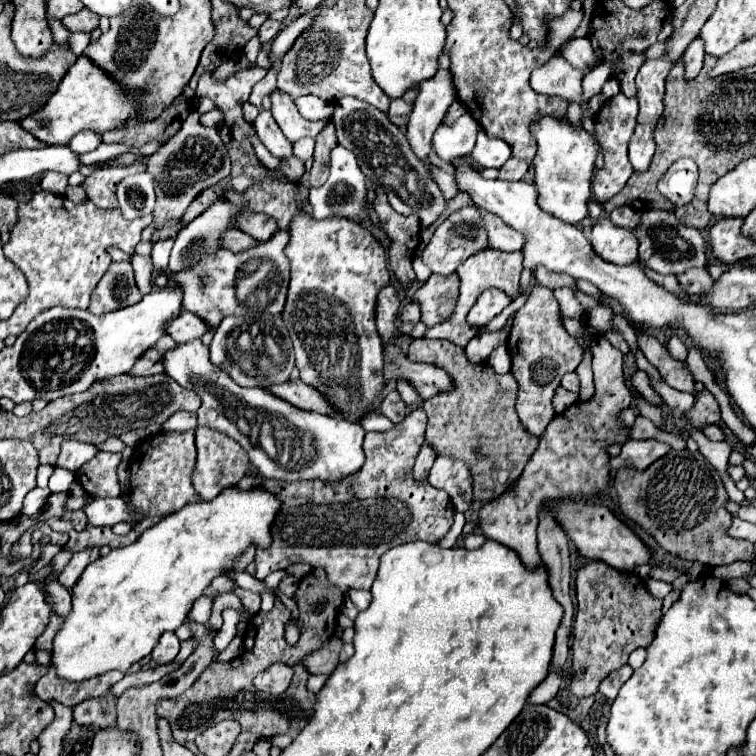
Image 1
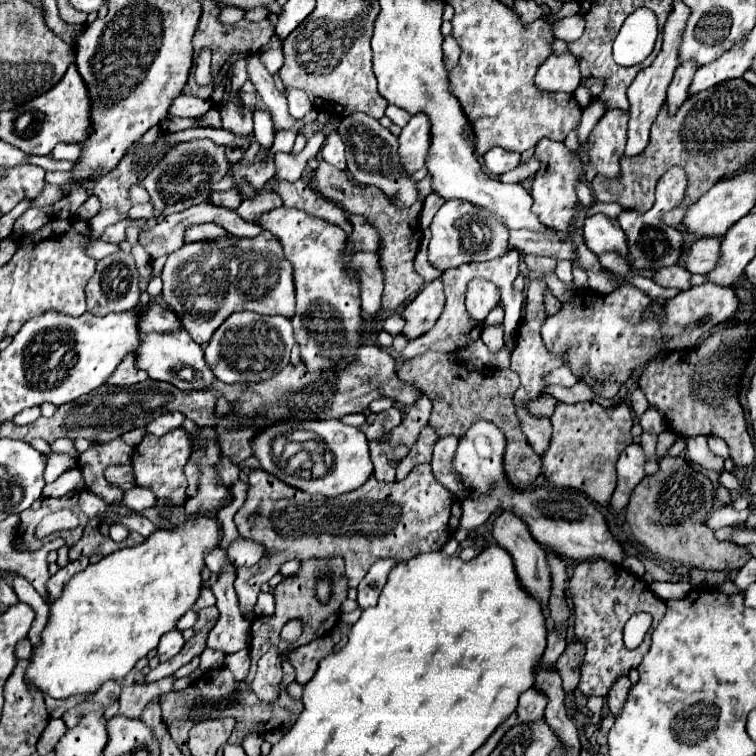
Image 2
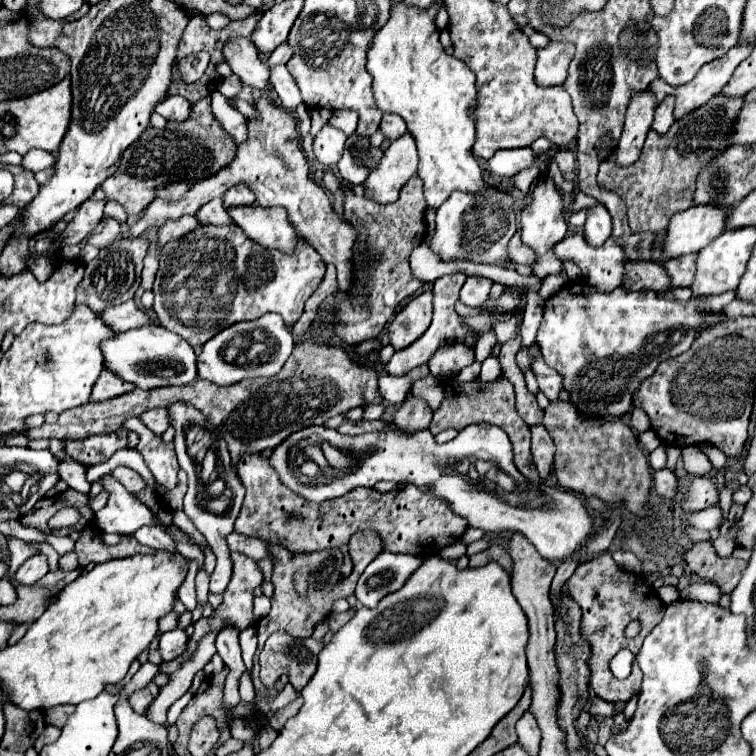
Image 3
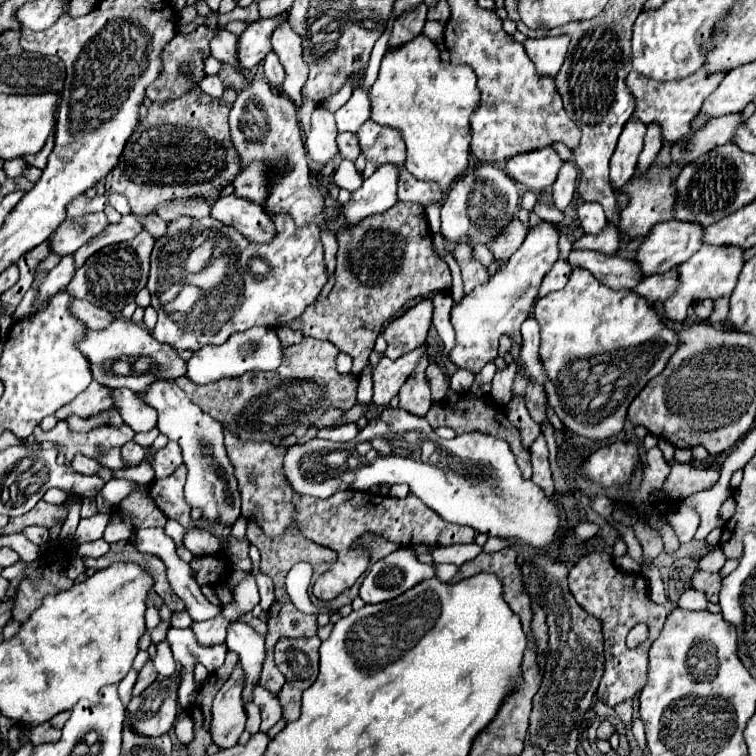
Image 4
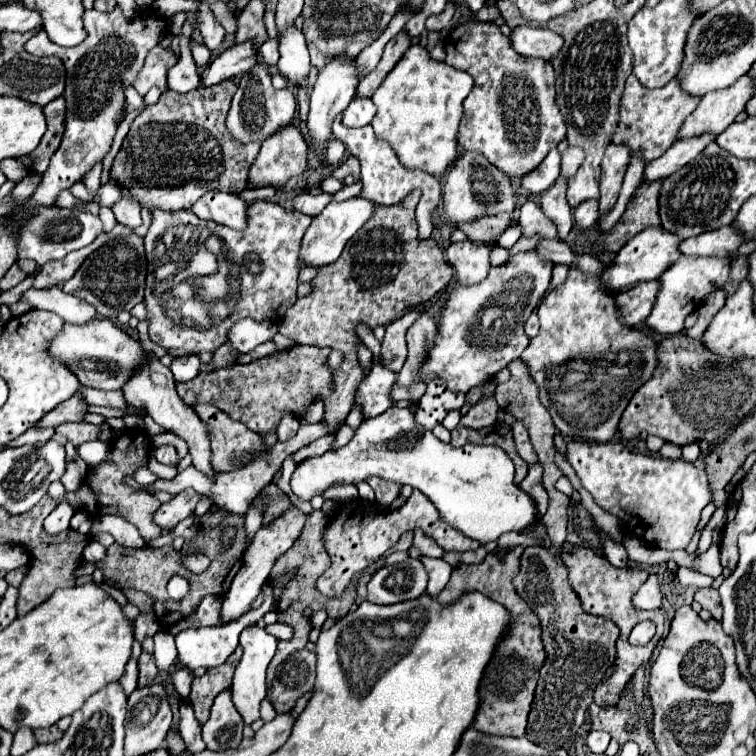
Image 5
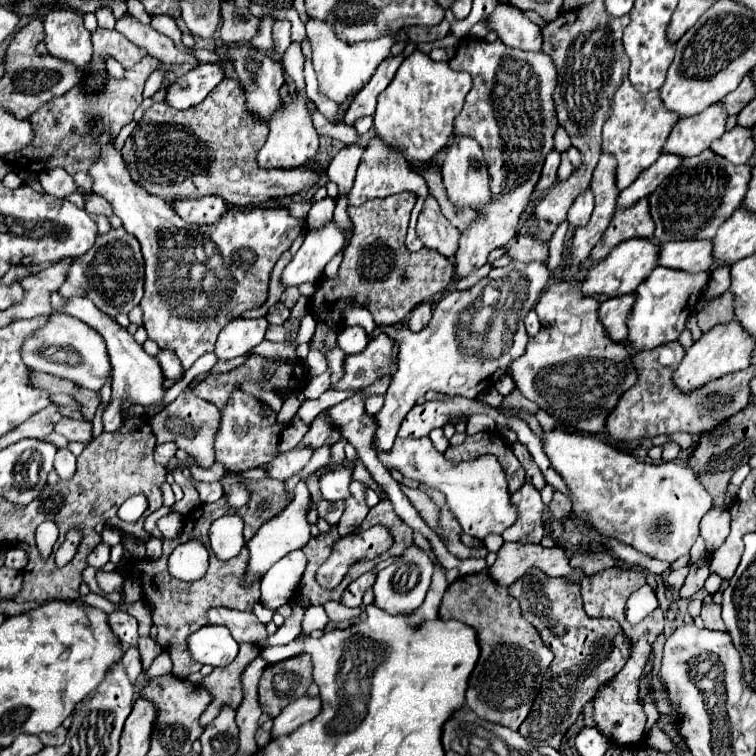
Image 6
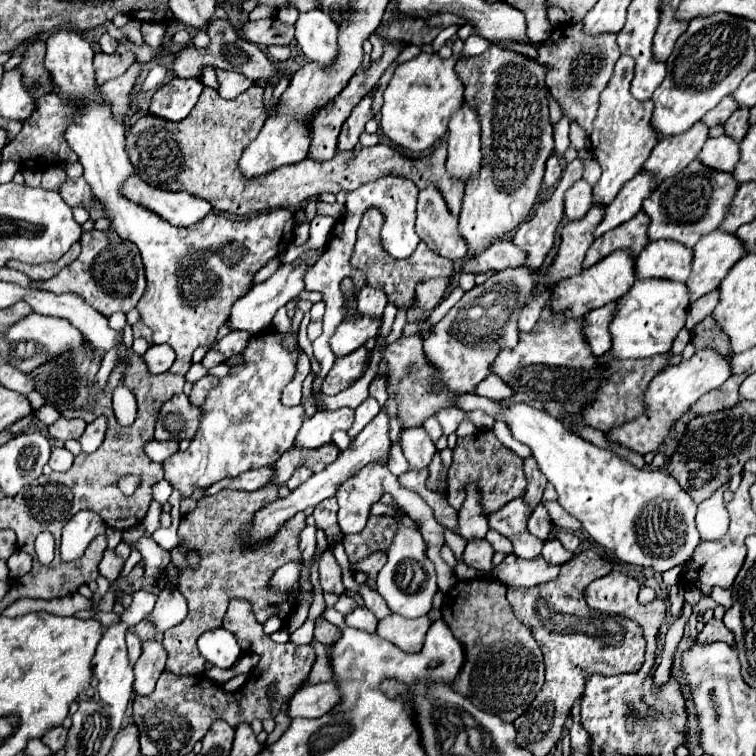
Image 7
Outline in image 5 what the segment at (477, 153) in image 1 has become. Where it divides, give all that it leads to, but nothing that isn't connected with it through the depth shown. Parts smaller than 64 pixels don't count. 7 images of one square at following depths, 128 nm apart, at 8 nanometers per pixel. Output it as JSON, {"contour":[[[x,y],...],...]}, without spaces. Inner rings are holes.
{"contour":[[[552,150],[532,172],[520,176],[520,186],[532,194],[546,192],[560,176],[560,152]]]}

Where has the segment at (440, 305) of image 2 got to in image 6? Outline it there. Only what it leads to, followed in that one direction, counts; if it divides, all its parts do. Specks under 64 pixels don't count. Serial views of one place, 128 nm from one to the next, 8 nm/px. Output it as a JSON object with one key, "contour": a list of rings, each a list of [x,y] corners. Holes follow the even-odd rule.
{"contour":[[[380,332],[374,340],[368,342],[364,352],[348,356],[348,360],[344,362],[344,380],[336,384],[336,390],[362,390],[384,376],[394,378],[398,362],[394,360],[392,348],[394,340],[388,334]]]}

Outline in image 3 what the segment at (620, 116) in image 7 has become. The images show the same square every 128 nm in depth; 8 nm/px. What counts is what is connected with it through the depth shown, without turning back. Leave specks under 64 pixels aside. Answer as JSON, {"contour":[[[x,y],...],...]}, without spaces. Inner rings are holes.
{"contour":[[[740,42],[738,46],[730,48],[730,52],[726,52],[722,58],[716,58],[708,64],[704,64],[698,74],[694,76],[694,80],[690,80],[684,86],[672,88],[670,84],[666,84],[664,80],[656,78],[652,82],[652,90],[658,96],[658,102],[662,102],[662,98],[666,94],[674,94],[676,96],[676,112],[674,116],[680,118],[684,116],[684,112],[690,112],[692,108],[698,108],[700,104],[708,102],[710,96],[714,96],[714,92],[720,92],[732,78],[736,66],[746,60],[746,56],[752,52],[754,42]]]}

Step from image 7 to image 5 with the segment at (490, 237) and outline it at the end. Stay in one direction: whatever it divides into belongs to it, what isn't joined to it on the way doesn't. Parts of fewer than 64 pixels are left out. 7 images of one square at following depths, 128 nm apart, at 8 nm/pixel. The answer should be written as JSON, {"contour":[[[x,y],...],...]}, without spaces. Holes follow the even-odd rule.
{"contour":[[[464,20],[462,24],[458,24],[456,28],[450,30],[450,34],[446,36],[446,64],[458,68],[458,70],[464,70],[468,72],[472,78],[474,78],[474,90],[468,94],[468,98],[464,100],[464,116],[462,116],[462,122],[460,122],[460,132],[458,132],[458,142],[464,150],[470,150],[470,152],[480,152],[490,164],[498,166],[502,172],[506,172],[510,176],[510,180],[518,180],[524,172],[530,172],[532,168],[536,168],[536,164],[540,164],[540,160],[544,160],[544,156],[558,146],[558,142],[562,142],[566,138],[566,124],[564,124],[564,118],[556,106],[556,100],[554,100],[554,70],[552,70],[552,64],[544,62],[544,60],[532,60],[532,58],[524,58],[520,56],[514,48],[512,48],[512,42],[510,38],[506,38],[502,32],[500,32],[500,26],[494,24],[494,22],[480,22],[480,20]],[[472,240],[454,242],[448,250],[448,262],[456,270],[458,284],[460,286],[472,286],[478,284],[488,276],[490,262],[488,262],[490,246],[488,244],[476,244]]]}

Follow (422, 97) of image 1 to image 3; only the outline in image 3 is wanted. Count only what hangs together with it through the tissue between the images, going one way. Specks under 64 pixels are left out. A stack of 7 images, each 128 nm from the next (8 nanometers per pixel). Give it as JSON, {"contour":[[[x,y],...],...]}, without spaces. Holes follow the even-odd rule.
{"contour":[[[410,132],[396,138],[380,162],[378,168],[374,168],[372,176],[366,180],[368,198],[376,200],[378,204],[392,204],[398,200],[400,188],[408,182],[410,176],[418,170],[418,148],[416,140]]]}

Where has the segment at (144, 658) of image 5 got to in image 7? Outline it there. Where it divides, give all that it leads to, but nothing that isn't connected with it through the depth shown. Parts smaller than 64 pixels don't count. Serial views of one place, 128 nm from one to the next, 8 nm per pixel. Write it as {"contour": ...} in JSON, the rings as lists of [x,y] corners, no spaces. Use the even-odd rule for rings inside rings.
{"contour":[[[142,620],[142,622],[138,622],[136,626],[132,626],[130,628],[142,642],[150,642],[150,640],[154,640],[154,628],[152,628],[152,624],[148,624],[148,620]]]}

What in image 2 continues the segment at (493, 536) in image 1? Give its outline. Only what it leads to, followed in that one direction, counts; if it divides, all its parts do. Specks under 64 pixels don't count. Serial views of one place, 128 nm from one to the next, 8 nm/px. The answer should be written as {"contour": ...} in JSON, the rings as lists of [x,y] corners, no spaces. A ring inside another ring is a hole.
{"contour":[[[624,400],[610,408],[604,408],[598,402],[558,402],[550,420],[552,440],[548,450],[542,454],[542,472],[546,482],[556,488],[568,486],[580,490],[590,500],[606,506],[616,488],[616,460],[620,452],[632,444],[630,406]],[[504,510],[496,516],[494,524],[492,524],[492,536],[498,542],[498,546],[502,546],[514,560],[516,566],[516,574],[522,582],[522,586],[538,600],[542,600],[544,606],[544,614],[548,616],[548,588],[550,588],[550,576],[548,576],[548,564],[544,560],[544,550],[542,546],[534,540],[534,536],[530,534],[530,528],[526,526],[526,522],[516,516],[512,510]]]}

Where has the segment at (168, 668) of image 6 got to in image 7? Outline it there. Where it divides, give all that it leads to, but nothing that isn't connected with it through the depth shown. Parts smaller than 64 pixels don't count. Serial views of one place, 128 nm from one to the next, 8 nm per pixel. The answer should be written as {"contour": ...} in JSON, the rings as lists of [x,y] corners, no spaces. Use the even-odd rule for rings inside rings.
{"contour":[[[148,642],[142,644],[142,656],[140,662],[134,664],[134,690],[136,694],[148,694],[152,692],[156,680],[166,670],[166,652],[160,642]]]}

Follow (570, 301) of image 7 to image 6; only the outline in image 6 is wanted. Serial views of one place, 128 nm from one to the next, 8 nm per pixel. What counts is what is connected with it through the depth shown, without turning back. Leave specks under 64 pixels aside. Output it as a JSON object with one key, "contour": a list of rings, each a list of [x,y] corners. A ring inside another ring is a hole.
{"contour":[[[632,238],[632,240],[626,240],[624,244],[618,244],[602,262],[594,264],[588,270],[588,276],[582,282],[584,294],[596,296],[596,300],[604,302],[608,298],[634,292],[642,284],[642,280],[648,278],[648,274],[658,266],[656,264],[658,256],[660,256],[660,244],[656,244],[650,238]]]}

